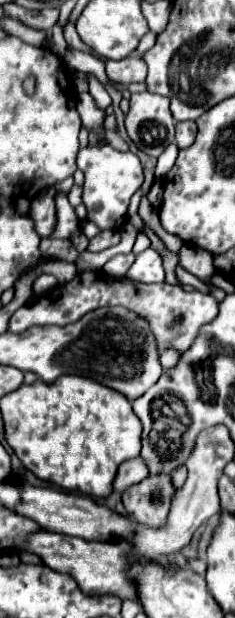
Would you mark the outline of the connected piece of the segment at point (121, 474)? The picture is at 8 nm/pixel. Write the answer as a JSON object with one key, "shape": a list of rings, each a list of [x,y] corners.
{"shape":[[[134,457],[130,461],[124,461],[118,469],[118,475],[114,479],[114,491],[122,493],[126,491],[132,483],[138,483],[148,475],[148,465],[142,457]]]}

